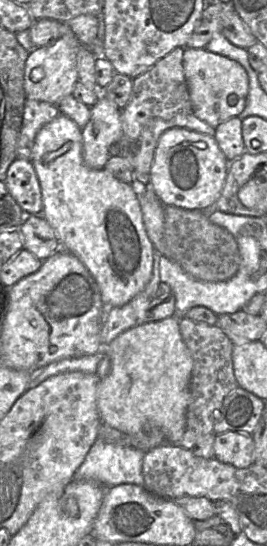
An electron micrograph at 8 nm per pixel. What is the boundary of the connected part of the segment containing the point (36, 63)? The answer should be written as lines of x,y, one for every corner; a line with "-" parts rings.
63,38
51,46
35,47
28,54
24,70
24,91
26,98
57,105
64,96
71,95
78,81
76,54

